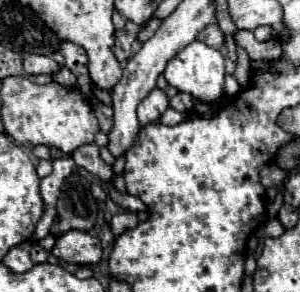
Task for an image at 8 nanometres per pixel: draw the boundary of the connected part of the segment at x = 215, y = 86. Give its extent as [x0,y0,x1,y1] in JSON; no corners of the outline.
[164,42,224,104]

